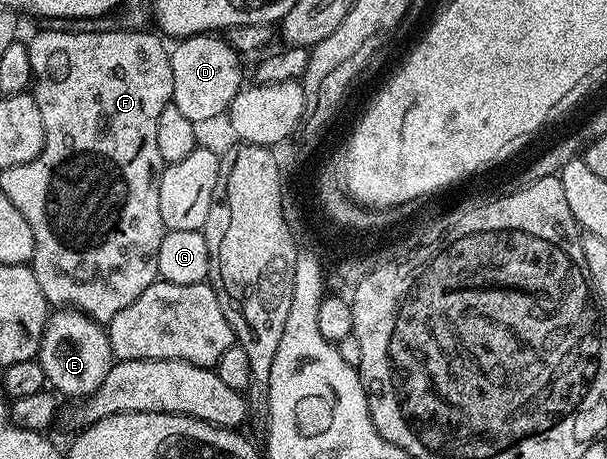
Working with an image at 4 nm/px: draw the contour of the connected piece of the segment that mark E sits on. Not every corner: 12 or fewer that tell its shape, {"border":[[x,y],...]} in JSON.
{"border":[[79,310],[47,319],[37,361],[83,400],[113,364],[107,331]]}

